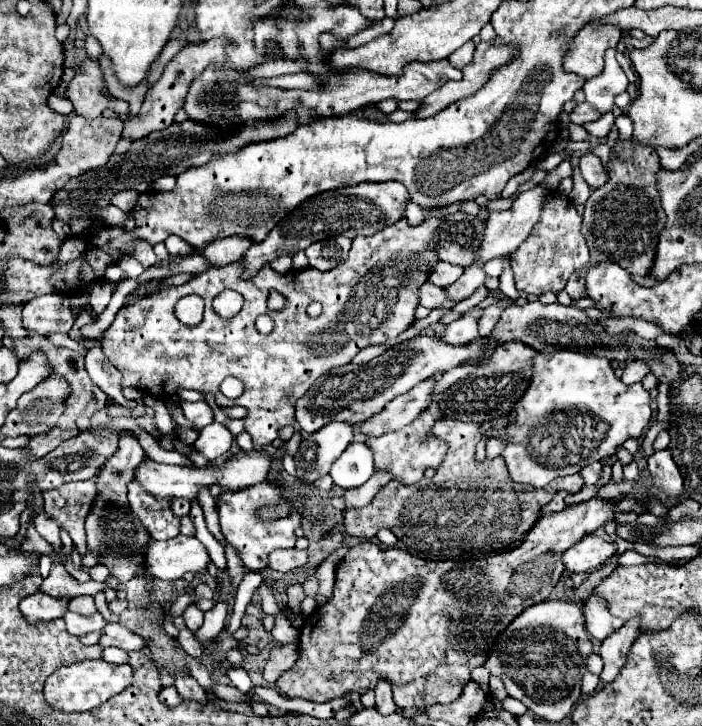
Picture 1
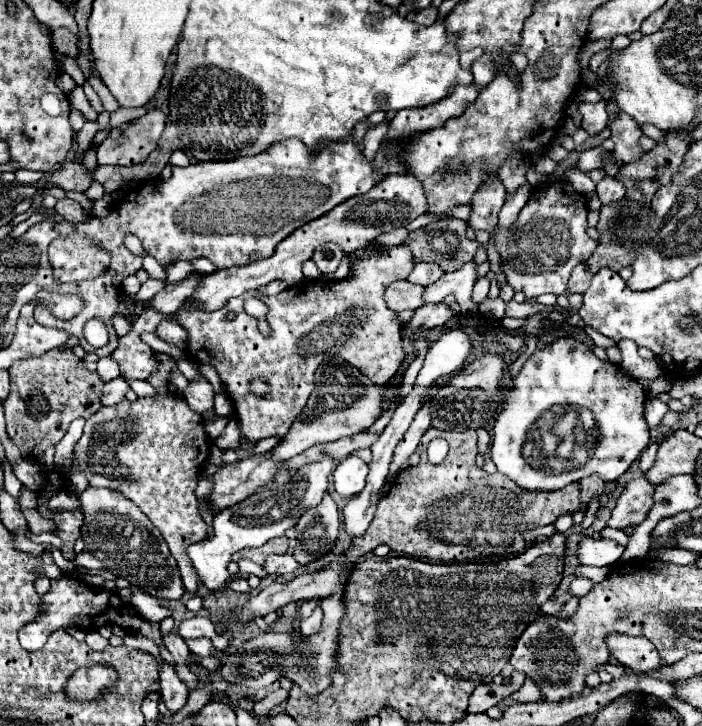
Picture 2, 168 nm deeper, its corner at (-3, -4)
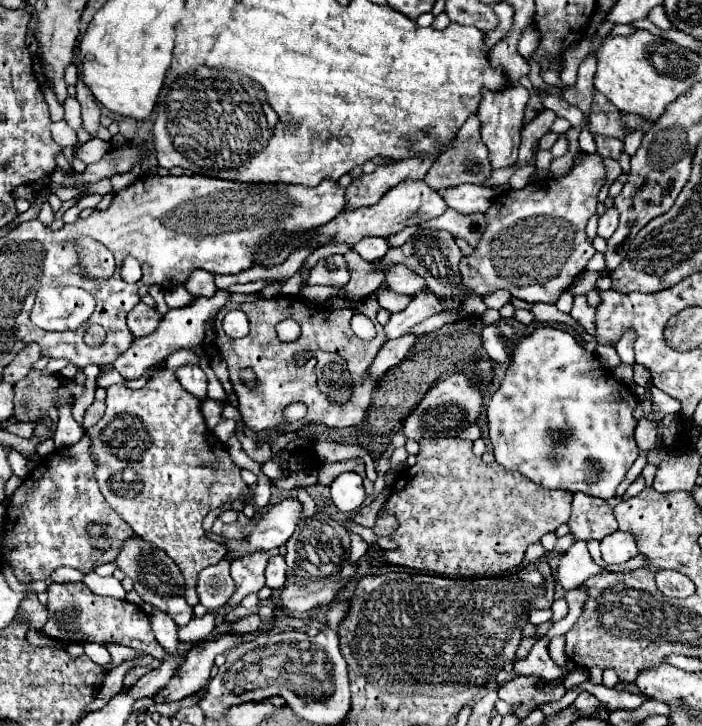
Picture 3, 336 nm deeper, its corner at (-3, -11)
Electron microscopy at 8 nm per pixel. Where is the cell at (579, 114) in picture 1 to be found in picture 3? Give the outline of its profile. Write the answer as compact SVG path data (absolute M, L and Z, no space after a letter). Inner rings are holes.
M594 135L596 141L596 153L602 157L612 157L618 159L618 155L622 153L622 143L614 137L606 137L606 135Z

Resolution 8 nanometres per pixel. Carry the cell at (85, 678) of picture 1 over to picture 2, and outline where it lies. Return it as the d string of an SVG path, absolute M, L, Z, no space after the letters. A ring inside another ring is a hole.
M80 668L72 674L72 680L68 680L68 696L76 702L92 702L96 696L102 694L104 688L116 684L116 680L118 674L112 668Z

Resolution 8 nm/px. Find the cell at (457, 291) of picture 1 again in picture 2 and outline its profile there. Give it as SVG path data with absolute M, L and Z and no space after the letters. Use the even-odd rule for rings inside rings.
M444 302L438 306L420 306L414 312L414 316L404 324L404 330L418 334L422 330L444 326L450 320L450 316L454 316L454 312Z

